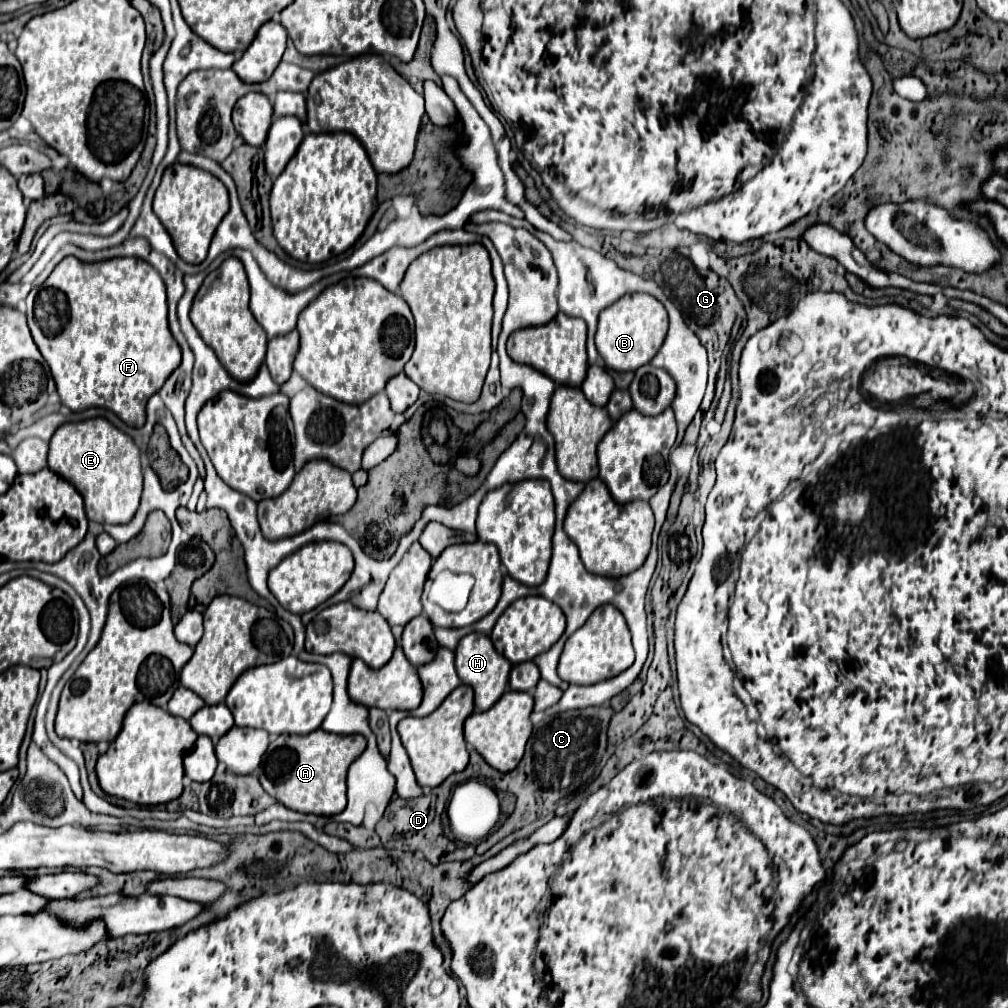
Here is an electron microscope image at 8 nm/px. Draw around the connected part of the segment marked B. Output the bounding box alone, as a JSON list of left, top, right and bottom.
[595,293,669,371]

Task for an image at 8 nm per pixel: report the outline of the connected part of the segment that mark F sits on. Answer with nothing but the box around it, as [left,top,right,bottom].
[27,257,181,427]

